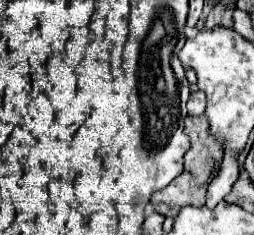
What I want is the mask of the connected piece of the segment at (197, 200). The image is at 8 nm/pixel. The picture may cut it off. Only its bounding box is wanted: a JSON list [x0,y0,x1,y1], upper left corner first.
[151,114,223,218]

